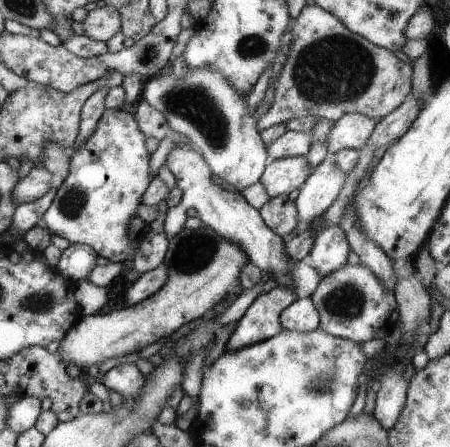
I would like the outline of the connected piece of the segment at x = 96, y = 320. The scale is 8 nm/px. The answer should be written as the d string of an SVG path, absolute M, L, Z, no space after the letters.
M199 226L196 230L182 228L172 238L168 238L168 244L163 255L162 265L165 266L167 275L165 283L148 298L142 299L130 306L119 307L109 313L82 313L78 320L73 323L59 340L59 347L56 352L60 355L61 361L67 365L73 362L82 372L91 367L99 366L102 361L109 357L123 356L127 353L139 352L150 343L163 341L181 325L194 320L218 303L231 289L232 283L238 281L240 269L249 262L245 252L232 241L223 239L216 231L207 226Z

